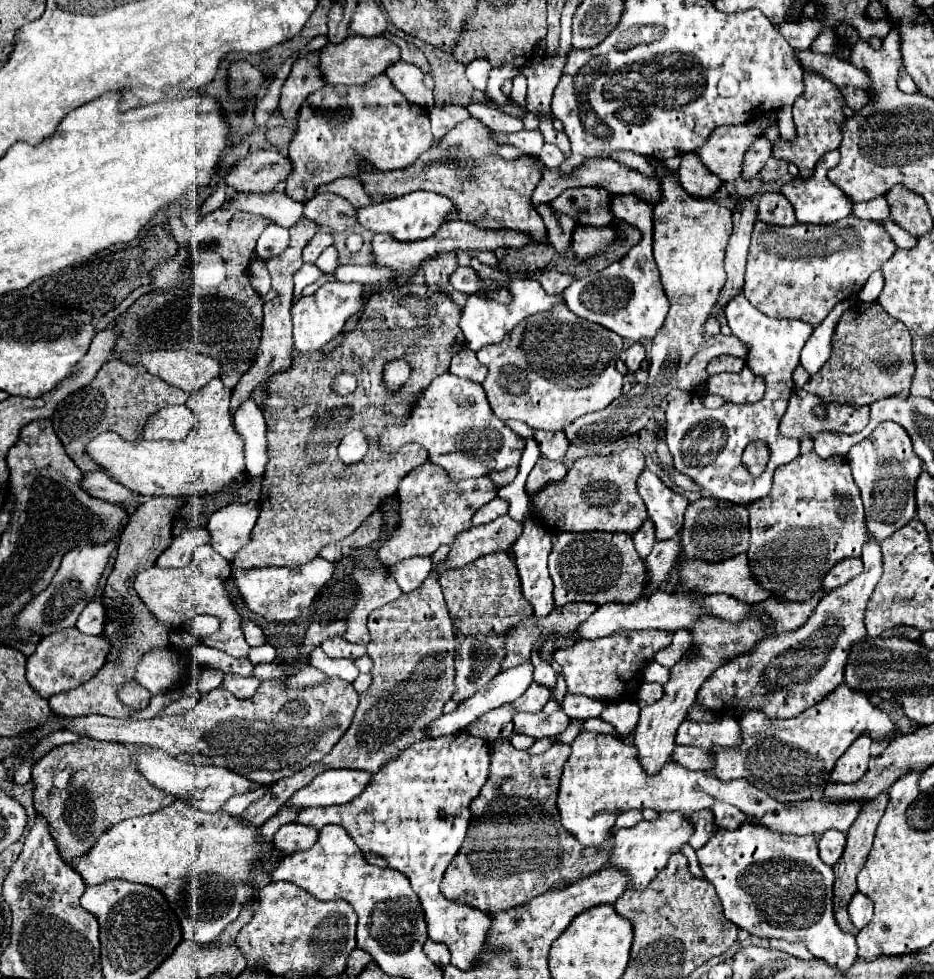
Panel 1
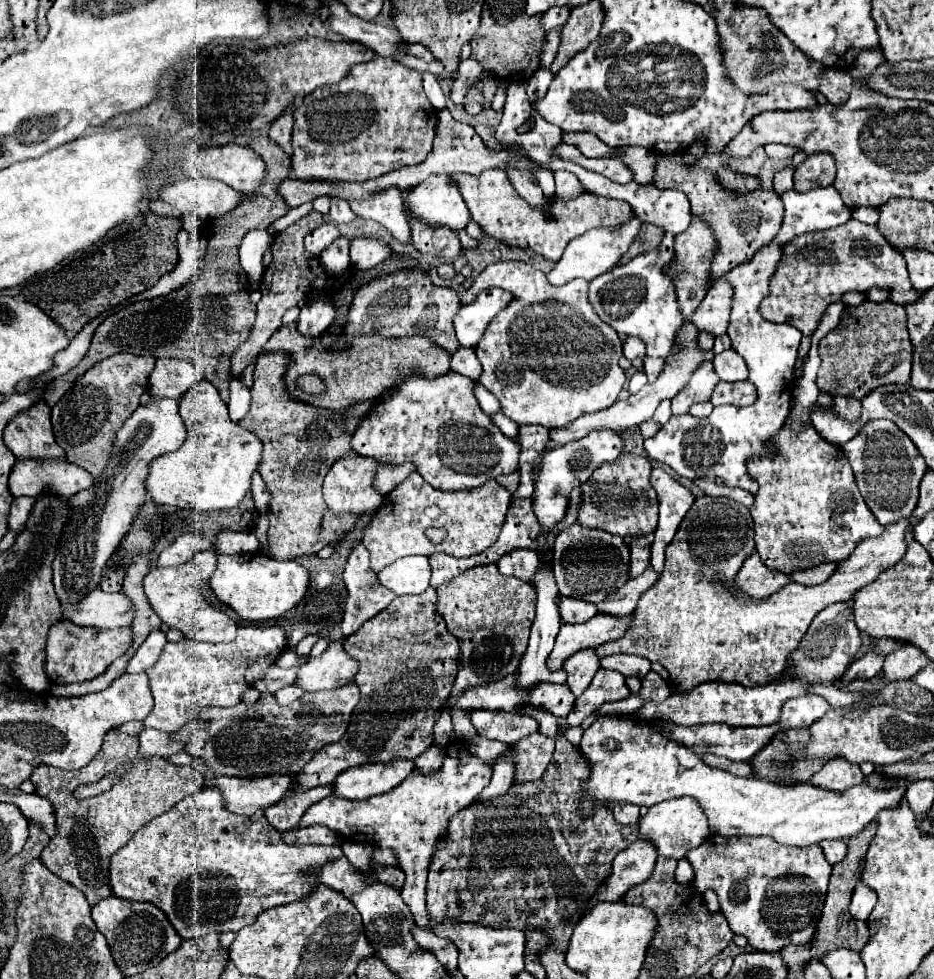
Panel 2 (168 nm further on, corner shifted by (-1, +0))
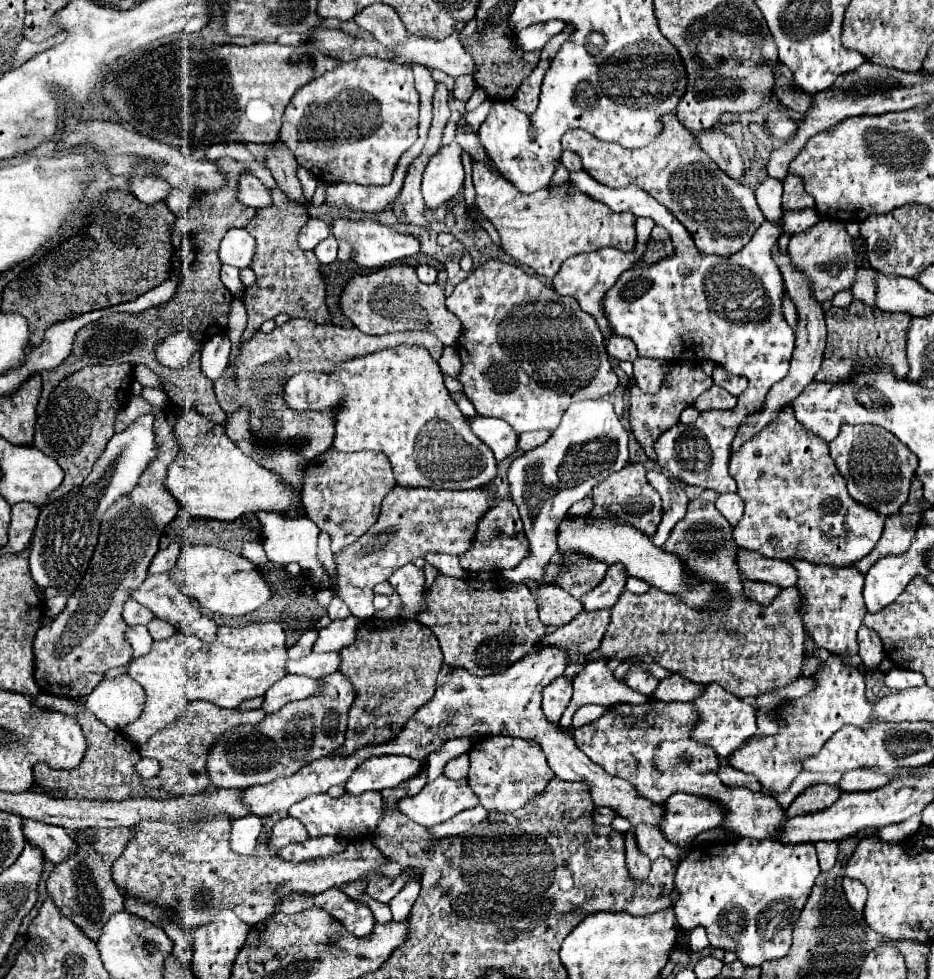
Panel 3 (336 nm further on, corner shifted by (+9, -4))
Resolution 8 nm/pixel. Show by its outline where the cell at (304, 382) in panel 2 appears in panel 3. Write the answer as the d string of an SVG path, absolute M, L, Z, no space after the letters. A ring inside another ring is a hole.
M397 345L395 349L383 349L383 351L377 351L377 353L371 353L371 355L365 355L365 357L357 357L357 359L351 359L347 363L339 363L331 373L297 373L293 375L289 381L287 381L287 387L285 387L285 393L283 393L287 405L291 409L297 409L297 411L303 411L303 409L337 409L337 415L335 415L335 439L333 439L333 447L339 449L339 451L379 451L379 453L385 453L393 465L393 471L395 471L395 479L399 485L403 487L427 487L427 489L477 489L485 483L489 483L495 475L497 475L497 461L491 453L491 449L479 441L469 425L467 425L467 419L463 417L463 413L459 411L459 407L455 405L455 401L451 399L447 387L443 385L443 375L441 375L441 369L439 369L439 363L431 359L431 355L427 353L427 349L421 349L419 345Z

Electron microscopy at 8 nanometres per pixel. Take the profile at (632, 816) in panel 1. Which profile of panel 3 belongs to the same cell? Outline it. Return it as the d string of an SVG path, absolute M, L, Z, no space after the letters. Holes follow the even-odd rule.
M595 807L593 817L595 817L595 823L599 823L599 825L611 825L611 821L617 817L617 813L607 807Z

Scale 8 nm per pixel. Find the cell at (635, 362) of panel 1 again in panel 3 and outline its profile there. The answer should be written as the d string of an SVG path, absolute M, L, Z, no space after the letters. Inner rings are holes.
M611 335L607 339L607 353L619 361L635 361L637 359L637 349L635 349L633 341L627 337L619 337L619 335Z

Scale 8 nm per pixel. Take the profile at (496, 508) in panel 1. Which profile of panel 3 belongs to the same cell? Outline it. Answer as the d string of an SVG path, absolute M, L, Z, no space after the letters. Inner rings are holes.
M477 415L477 417L467 417L467 423L471 431L493 451L497 461L517 453L519 435L505 421Z

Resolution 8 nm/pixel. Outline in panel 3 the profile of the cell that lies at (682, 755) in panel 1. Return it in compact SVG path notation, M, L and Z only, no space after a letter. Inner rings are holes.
M729 765L719 767L719 779L731 787L749 787L751 791L763 791L763 787L759 785L759 781L753 775L739 773L737 769L731 769Z

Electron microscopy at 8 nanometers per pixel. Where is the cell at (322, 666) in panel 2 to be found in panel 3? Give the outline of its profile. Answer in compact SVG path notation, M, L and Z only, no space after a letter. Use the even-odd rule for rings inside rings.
M285 675L271 689L267 689L267 693L263 695L261 707L263 707L265 715L277 713L289 701L297 701L297 699L315 695L317 685L319 685L319 679L311 679L305 675Z

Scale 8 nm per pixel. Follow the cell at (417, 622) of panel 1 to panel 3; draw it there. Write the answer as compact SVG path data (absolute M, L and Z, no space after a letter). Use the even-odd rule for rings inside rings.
M367 619L351 647L341 649L341 673L355 687L355 701L349 709L349 729L345 745L333 755L351 755L363 745L377 745L395 739L411 715L423 707L435 693L435 679L443 665L443 653L437 637L419 621L381 621Z

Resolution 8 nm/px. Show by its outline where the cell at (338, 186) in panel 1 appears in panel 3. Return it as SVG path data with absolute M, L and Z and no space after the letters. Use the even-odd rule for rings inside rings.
M253 175L239 177L237 197L247 207L263 207L263 205L269 205L271 203L269 189L257 177L253 177Z

